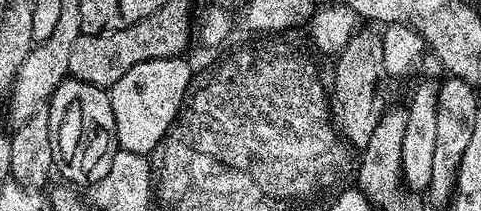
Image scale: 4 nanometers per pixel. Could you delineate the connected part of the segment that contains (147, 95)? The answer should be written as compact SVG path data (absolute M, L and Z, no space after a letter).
M180 58L149 59L129 67L115 85L110 86L111 106L115 116L115 139L119 149L144 155L158 150L163 129L178 105L180 93L187 82L187 69Z

